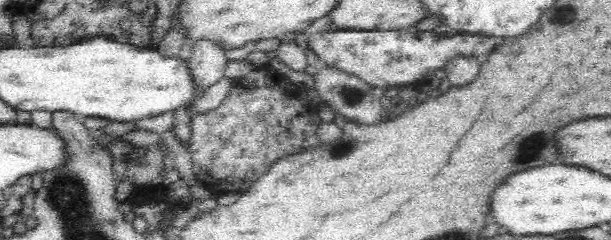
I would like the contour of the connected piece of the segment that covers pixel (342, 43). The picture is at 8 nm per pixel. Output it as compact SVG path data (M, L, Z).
M353 29L338 30L334 32L316 32L309 37L308 48L318 56L323 66L343 71L364 80L369 86L397 87L405 84L413 84L417 80L431 78L434 71L444 66L455 57L467 57L471 59L477 56L485 56L496 46L495 40L490 36L473 35L469 33L456 32L453 36L439 35L435 31L408 30L380 30L380 29Z

